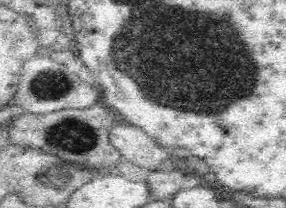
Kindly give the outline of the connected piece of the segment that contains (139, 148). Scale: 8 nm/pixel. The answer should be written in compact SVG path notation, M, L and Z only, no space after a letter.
M119 120L111 129L109 141L119 149L125 160L149 170L159 171L163 162L173 158L170 152L157 145L142 128Z

